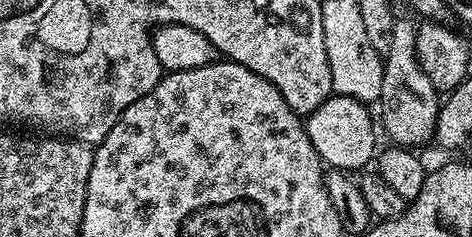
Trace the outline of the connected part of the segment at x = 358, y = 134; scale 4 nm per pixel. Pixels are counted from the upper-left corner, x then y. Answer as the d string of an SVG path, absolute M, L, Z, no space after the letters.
M332 94L315 111L309 113L304 120L305 130L312 146L321 157L322 162L334 169L344 171L364 170L376 156L375 131L377 125L368 111L366 102L361 102L351 96Z

